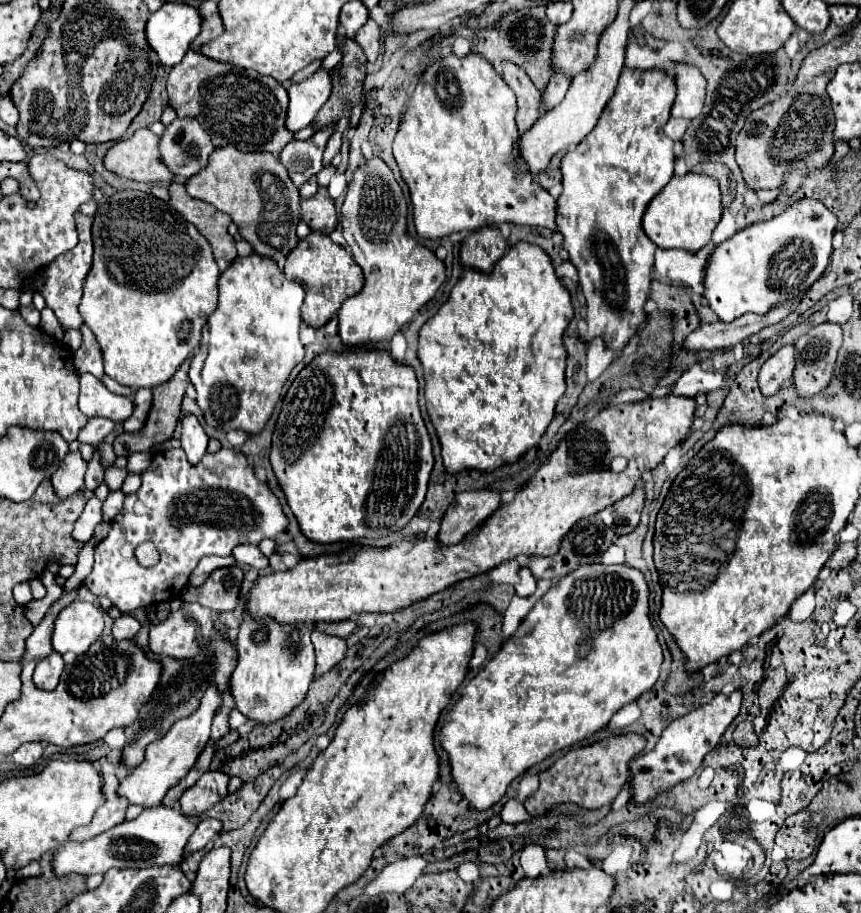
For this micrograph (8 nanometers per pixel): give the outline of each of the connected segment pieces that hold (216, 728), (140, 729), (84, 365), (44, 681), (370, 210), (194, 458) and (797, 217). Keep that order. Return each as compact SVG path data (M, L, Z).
M222 705L216 715L214 715L214 721L212 721L212 739L222 739L228 731L230 731L230 725L228 725L228 717L230 717L230 707Z
M216 633L210 641L206 655L200 653L194 659L172 659L172 657L156 657L156 655L152 655L152 657L162 663L164 673L162 673L160 685L154 691L150 703L146 703L142 707L138 723L124 729L128 743L124 745L122 753L124 753L128 767L136 767L138 761L144 759L144 749L148 743L162 737L178 719L188 717L198 709L200 699L204 697L204 691L208 685L214 685L220 695L230 691L230 675L236 667L238 651L236 651L236 645L226 637L226 633Z
M86 325L80 327L80 333L82 333L82 345L80 349L74 351L74 367L78 373L92 373L94 377L100 379L104 375L100 345Z
M52 653L50 657L46 657L44 661L40 661L40 663L36 665L36 671L34 671L34 683L36 683L36 687L46 689L46 691L56 689L62 671L64 671L62 655Z
M378 155L364 157L348 183L348 193L340 209L346 245L366 279L362 291L348 297L338 311L338 333L346 345L390 341L392 335L410 323L414 313L434 297L446 279L446 267L436 253L408 235L406 213L408 205L392 169Z
M186 415L182 419L182 425L180 425L180 443L182 443L182 449L188 455L188 461L192 465L200 463L200 459L204 457L204 453L208 449L208 435L204 433L202 425L198 423L198 419L194 415Z
M802 199L770 221L752 223L714 247L704 273L702 297L722 321L732 321L744 313L766 315L782 301L804 295L828 267L836 223L836 215L816 199Z

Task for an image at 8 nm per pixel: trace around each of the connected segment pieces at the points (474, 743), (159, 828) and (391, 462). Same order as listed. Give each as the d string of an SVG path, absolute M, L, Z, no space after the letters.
M586 563L586 565L580 565L576 571L568 573L566 577L562 577L556 585L550 587L550 591L542 599L536 601L532 611L520 623L518 631L502 645L502 649L494 655L494 659L484 669L480 669L478 675L464 687L462 697L452 707L452 711L446 715L442 731L440 731L440 743L450 755L452 779L458 783L458 791L462 793L462 797L466 797L470 801L472 807L476 807L478 811L492 807L496 801L502 799L510 781L520 777L526 769L544 761L546 757L550 757L552 753L556 753L564 747L570 747L582 739L588 739L592 733L606 727L608 721L612 719L612 715L620 707L628 705L630 701L636 701L642 693L646 693L654 687L654 683L660 677L660 665L664 661L664 655L662 655L662 647L658 643L656 631L654 631L650 615L648 615L650 613L648 597L650 597L650 589L648 589L648 583L646 583L642 571L628 567L628 565L598 565L598 563L590 565L590 563Z
M158 805L154 811L142 811L138 819L124 821L110 831L86 841L86 843L70 843L66 841L54 855L54 873L58 877L68 873L80 875L104 875L112 867L152 867L152 865L172 865L178 867L184 863L186 843L190 835L198 827L198 817L184 815L180 807Z
M354 347L354 349L342 351L342 353L334 353L334 351L320 353L312 363L308 363L298 373L298 377L292 381L288 393L282 399L282 411L276 421L276 429L274 429L274 437L272 437L270 461L272 461L272 469L276 473L282 489L286 493L288 505L290 505L292 513L296 515L296 519L302 527L302 533L308 539L314 539L316 543L352 541L352 539L360 539L360 537L380 539L380 537L386 537L388 533L402 529L414 517L414 513L420 509L420 505L424 503L430 471L434 467L432 443L430 443L430 437L428 437L428 431L426 431L426 425L424 425L424 419L422 419L422 413L418 407L418 379L416 379L414 369L410 365L394 361L394 357L384 349Z

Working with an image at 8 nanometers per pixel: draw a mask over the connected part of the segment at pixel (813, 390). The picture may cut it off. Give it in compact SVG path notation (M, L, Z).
M836 323L816 325L796 341L798 363L794 385L800 397L812 397L828 385L840 345L842 327Z

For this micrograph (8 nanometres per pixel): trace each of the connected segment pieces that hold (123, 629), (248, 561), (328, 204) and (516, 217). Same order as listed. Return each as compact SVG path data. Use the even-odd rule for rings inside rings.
M122 615L120 619L114 621L114 627L112 627L112 635L116 641L134 639L138 631L140 631L140 623L132 615Z
M238 545L232 553L236 557L238 563L244 563L244 565L250 565L254 569L266 569L268 567L268 557L258 549L258 545Z
M320 187L314 197L306 199L302 203L300 217L302 217L302 221L308 223L308 227L312 231L322 231L322 233L330 235L336 229L338 215L336 215L334 201L328 195L328 189L326 187Z
M450 53L426 67L408 101L404 123L394 137L394 159L410 189L414 223L420 237L440 239L456 231L476 231L484 225L498 225L502 221L556 229L556 199L534 183L526 165L518 159L520 133L516 131L514 115L514 91L480 53L470 53L466 57Z

